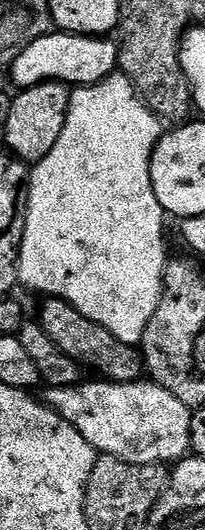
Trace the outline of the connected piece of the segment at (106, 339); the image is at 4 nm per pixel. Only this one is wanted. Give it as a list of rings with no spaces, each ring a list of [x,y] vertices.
[[[46,297],[37,317],[42,330],[59,350],[73,358],[82,369],[91,371],[98,377],[114,380],[117,384],[130,384],[146,375],[145,359],[141,356],[140,347],[128,344],[118,333],[99,326],[99,322],[91,322],[83,314],[63,299]]]

